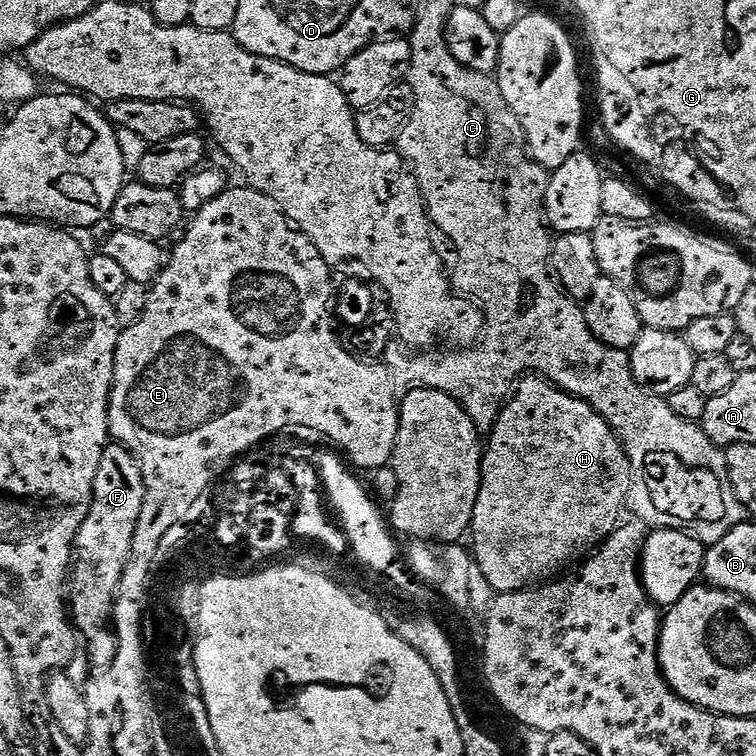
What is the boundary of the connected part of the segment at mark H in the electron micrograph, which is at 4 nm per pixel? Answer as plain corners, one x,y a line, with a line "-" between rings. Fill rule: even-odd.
535,374
525,375
515,385
510,399
501,408
500,417
496,419
496,425
486,440
484,463
480,466
480,493
478,494
478,502
474,506
474,518
470,529
470,541
472,540
470,552
474,557
474,564
481,568
482,573
486,576
486,581
496,594
521,592
524,588
539,586
551,581
565,571
563,568
575,556
581,555
580,557
583,557
593,546
608,539
608,535
621,523
622,517
620,515
626,512
628,495
632,485
632,467
628,461
628,455
624,453
623,444
612,431
612,427
604,421
603,416
599,416
584,400
571,396
568,392
563,392
551,380

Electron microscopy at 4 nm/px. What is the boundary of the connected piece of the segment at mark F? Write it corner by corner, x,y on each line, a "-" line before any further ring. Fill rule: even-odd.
115,442
109,443
102,454
102,462
98,462
98,478
94,478
94,498
90,506
90,514
86,518
86,522
82,522
82,526
76,535
74,559
70,569
70,615
72,623
75,624
83,643
84,640
88,643
88,656
92,659
93,669
96,670
109,668
114,662
116,634
110,623
112,603
116,600
118,582
122,578
124,567
128,565
128,559
132,557
134,530
138,526
142,514
145,491
146,485
140,469
140,461
132,455
130,449

